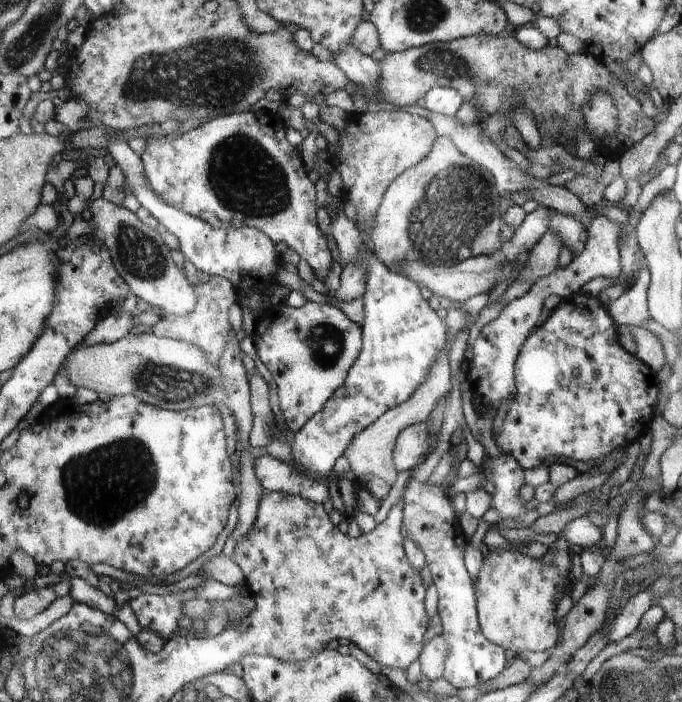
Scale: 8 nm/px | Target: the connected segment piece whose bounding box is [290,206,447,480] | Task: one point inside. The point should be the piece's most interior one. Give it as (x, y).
(403, 337)

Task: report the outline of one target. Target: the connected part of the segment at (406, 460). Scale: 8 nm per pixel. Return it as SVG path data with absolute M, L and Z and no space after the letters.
M430 419L407 427L399 435L395 443L395 466L399 472L413 470L422 464L434 450L436 442L432 442L432 424Z

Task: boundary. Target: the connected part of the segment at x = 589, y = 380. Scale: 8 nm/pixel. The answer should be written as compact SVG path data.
M582 291L575 295L563 298L563 300L551 310L544 322L541 323L541 327L536 329L536 332L527 338L523 344L523 348L519 354L519 360L516 363L515 380L518 386L519 394L509 402L508 412L506 418L504 418L504 424L502 424L502 430L500 434L496 436L496 446L500 448L504 453L512 455L523 469L536 468L536 466L542 466L546 464L548 460L552 458L558 458L558 456L564 456L568 460L582 460L588 461L590 458L596 460L600 456L606 456L608 452L613 452L617 449L624 449L630 446L634 442L638 442L648 430L650 430L650 424L652 424L652 416L654 416L654 406L656 406L656 394L658 394L658 380L656 380L656 374L654 370L650 370L650 366L644 364L644 361L639 357L628 354L626 350L622 350L622 346L618 344L618 336L616 336L616 330L614 330L614 322L610 320L610 316L606 314L606 310L600 306L600 302L596 298L592 298L591 294L586 294Z

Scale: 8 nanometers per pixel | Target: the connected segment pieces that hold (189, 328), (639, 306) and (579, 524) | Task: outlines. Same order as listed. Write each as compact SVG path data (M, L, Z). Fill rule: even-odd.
M211 275L208 282L198 283L193 287L198 297L194 312L184 316L164 314L152 327L153 333L157 337L168 337L199 345L204 352L208 352L208 357L217 363L226 350L226 344L230 344L228 340L234 332L228 322L228 310L238 302L237 290L229 280L218 275Z
M646 266L640 268L634 277L630 288L620 298L608 305L618 324L642 327L644 320L652 318L647 306L647 290L649 287L650 271Z
M586 513L570 521L561 530L560 534L562 533L573 549L577 546L581 549L599 548L603 544L603 528L594 525Z

